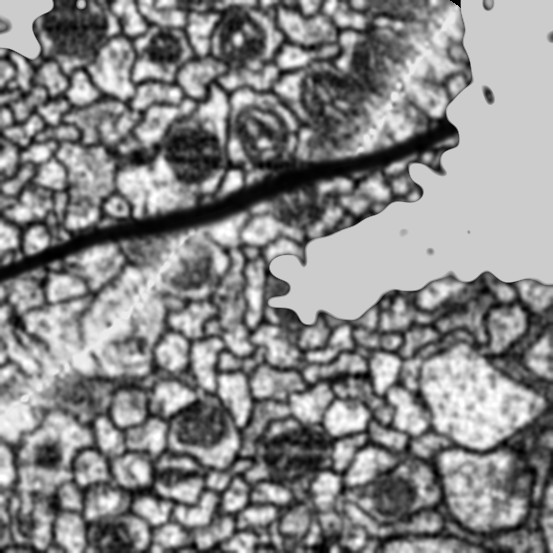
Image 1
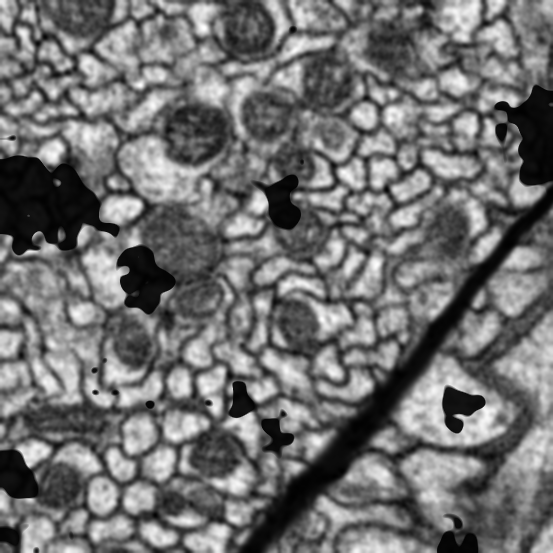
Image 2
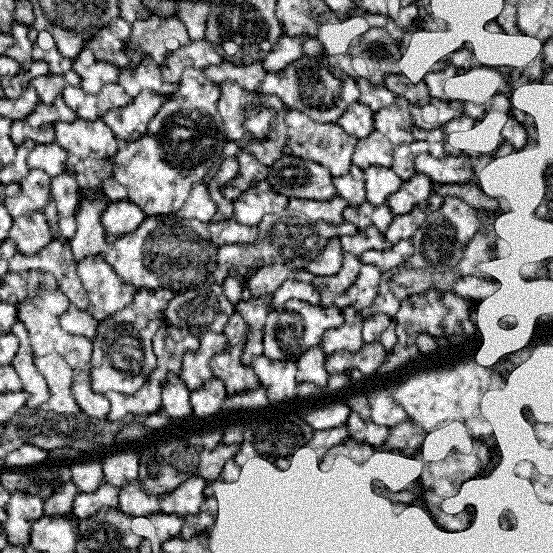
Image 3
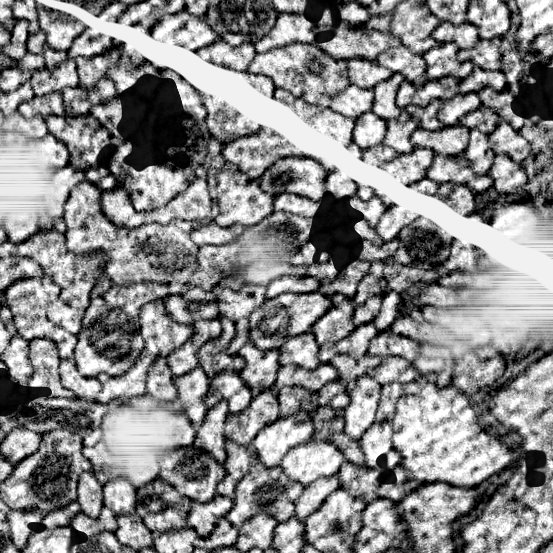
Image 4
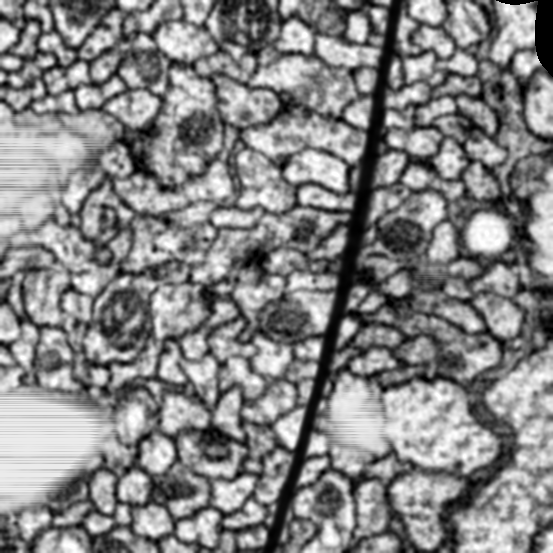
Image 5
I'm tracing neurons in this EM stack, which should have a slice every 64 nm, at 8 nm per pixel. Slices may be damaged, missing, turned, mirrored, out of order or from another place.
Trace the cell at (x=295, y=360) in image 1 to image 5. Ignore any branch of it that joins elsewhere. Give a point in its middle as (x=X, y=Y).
(x=270, y=363)

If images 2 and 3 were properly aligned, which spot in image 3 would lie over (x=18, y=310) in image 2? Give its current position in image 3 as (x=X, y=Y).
(x=12, y=320)

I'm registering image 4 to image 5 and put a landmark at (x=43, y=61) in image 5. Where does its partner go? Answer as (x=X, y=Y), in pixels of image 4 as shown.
(x=31, y=61)

